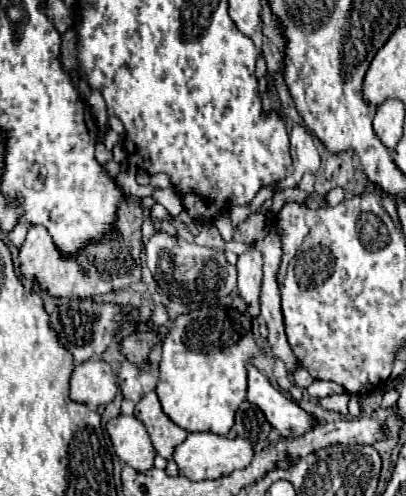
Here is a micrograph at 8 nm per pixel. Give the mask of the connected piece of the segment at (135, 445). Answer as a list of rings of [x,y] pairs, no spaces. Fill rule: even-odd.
[[[116,416],[106,424],[114,452],[124,464],[130,464],[138,472],[146,472],[154,466],[156,450],[148,436],[146,426],[134,416]]]

